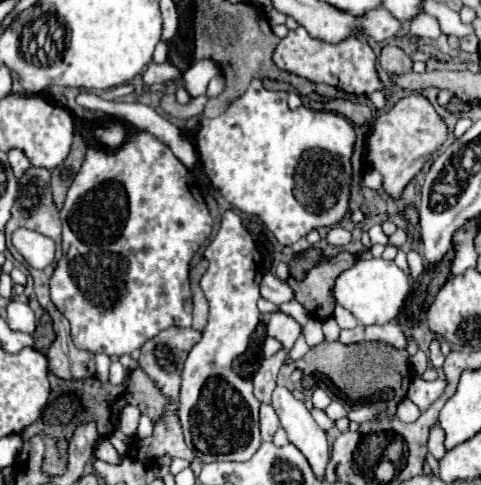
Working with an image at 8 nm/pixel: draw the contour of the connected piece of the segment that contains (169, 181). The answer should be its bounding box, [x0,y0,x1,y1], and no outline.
[50,122,212,356]

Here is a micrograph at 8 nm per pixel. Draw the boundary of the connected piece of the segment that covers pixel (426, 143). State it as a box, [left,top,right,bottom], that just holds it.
[368,94,446,198]

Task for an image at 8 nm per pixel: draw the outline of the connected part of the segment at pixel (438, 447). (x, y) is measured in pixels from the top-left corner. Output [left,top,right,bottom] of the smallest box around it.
[428,422,446,460]

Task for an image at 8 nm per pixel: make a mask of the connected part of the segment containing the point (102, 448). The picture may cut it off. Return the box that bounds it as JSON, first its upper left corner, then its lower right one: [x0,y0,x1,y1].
[94,442,122,464]

